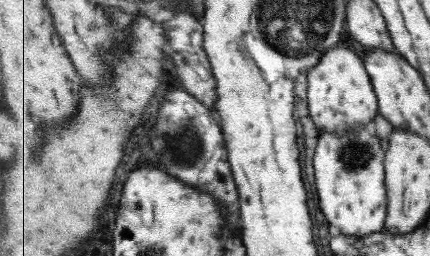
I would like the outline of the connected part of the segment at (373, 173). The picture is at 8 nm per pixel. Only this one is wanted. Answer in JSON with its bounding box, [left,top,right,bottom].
[314,122,388,237]

